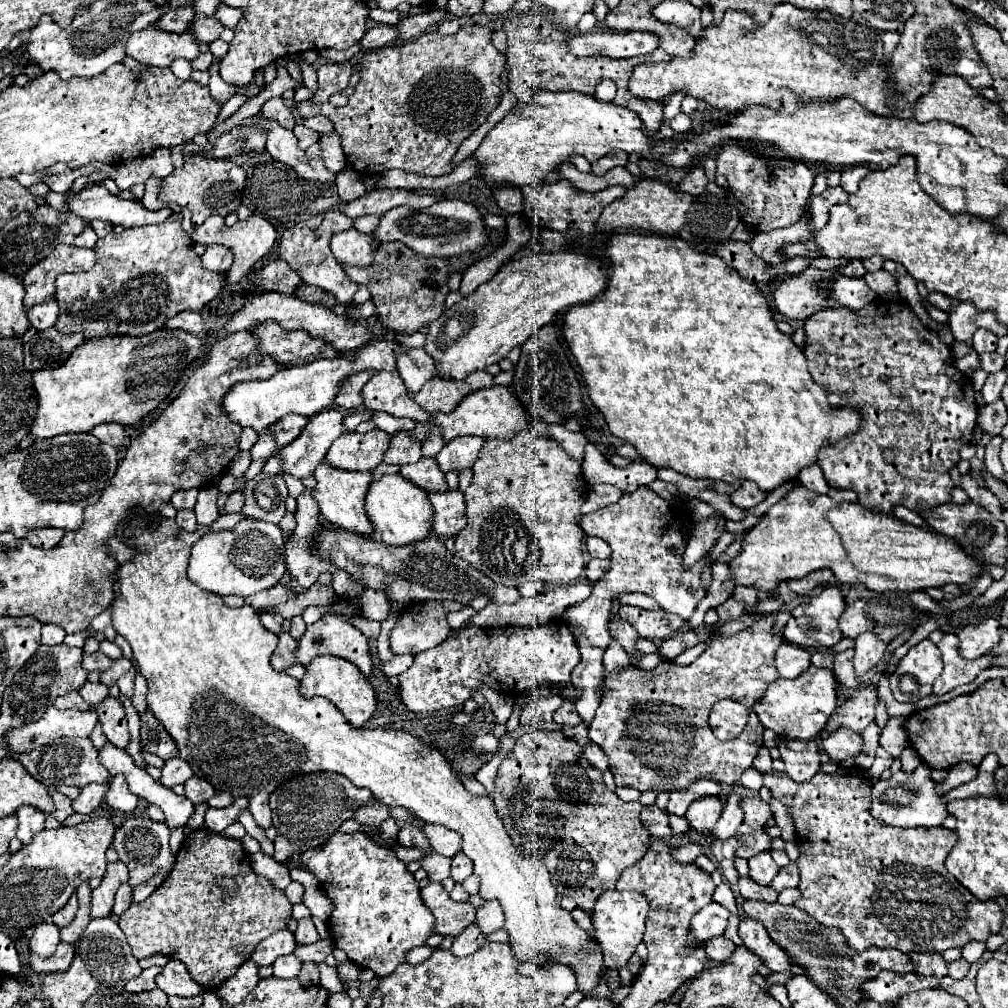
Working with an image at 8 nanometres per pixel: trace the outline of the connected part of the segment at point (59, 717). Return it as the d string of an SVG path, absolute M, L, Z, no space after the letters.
M50 707L40 721L12 729L6 735L12 751L28 753L40 745L52 743L58 737L90 737L96 723L98 723L98 717L94 717L94 709L60 711L56 707Z

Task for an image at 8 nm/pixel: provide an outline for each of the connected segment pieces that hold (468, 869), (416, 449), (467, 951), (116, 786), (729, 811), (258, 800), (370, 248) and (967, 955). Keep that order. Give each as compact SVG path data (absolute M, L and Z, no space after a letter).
M464 853L454 855L452 857L452 879L456 883L462 883L470 873L472 873L472 861Z
M398 431L396 435L392 436L384 462L388 463L388 465L390 463L404 465L404 463L414 463L420 457L422 457L420 441L414 439L414 437L406 437L406 431Z
M472 923L470 927L466 927L452 943L450 951L456 955L456 957L466 957L466 955L472 955L478 947L482 947L486 943L484 935L480 933L478 925Z
M114 775L110 779L110 787L106 793L106 803L122 813L130 813L136 809L136 801L138 797L128 789L128 783L122 775Z
M730 793L724 803L724 811L718 819L718 823L710 829L710 835L714 839L730 839L742 825L742 809L738 805L738 799L742 799L740 793Z
M260 791L260 793L250 797L250 813L254 815L254 819L260 827L268 829L272 825L270 807L268 807L268 793L266 791Z
M356 229L334 233L330 239L332 253L338 263L346 265L370 265L378 245L370 245L370 235Z
M972 941L964 951L962 951L962 957L968 961L968 963L974 963L982 957L982 953L986 951L986 945L980 943L980 941Z

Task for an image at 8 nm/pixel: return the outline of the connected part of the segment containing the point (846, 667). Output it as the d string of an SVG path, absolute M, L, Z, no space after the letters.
M846 649L838 655L834 655L834 675L836 675L838 683L844 685L846 689L860 687L860 679L856 677L856 673L852 669L852 655L854 655L854 649Z

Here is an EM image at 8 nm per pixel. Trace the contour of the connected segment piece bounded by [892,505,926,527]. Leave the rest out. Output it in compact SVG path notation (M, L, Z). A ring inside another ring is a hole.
M896 505L896 507L892 509L892 515L896 515L898 519L902 519L902 521L906 521L906 523L910 523L910 525L926 527L926 523L922 523L922 517L920 517L918 513L914 513L914 511L910 511L910 509L902 507L902 505Z

